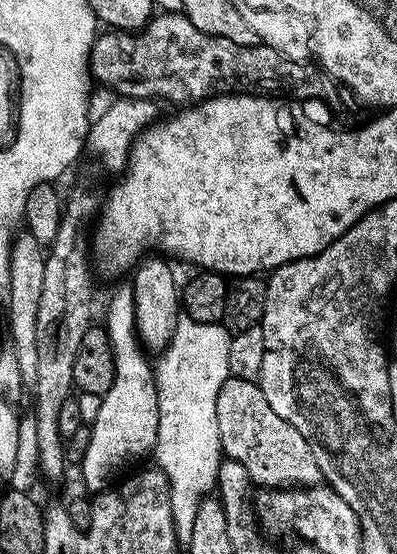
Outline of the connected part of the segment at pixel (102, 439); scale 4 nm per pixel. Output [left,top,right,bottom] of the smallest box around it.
[83,286,157,493]

